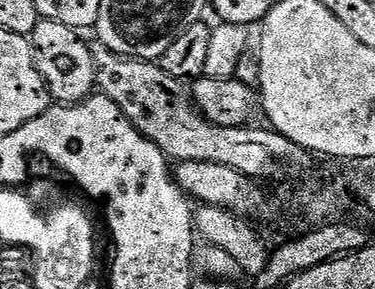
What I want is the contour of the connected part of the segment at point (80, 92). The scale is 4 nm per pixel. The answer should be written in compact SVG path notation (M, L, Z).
M42 18L30 34L35 65L47 83L47 89L51 91L52 101L78 102L96 91L91 44L79 36L82 35L76 29Z

